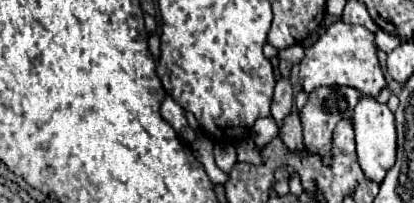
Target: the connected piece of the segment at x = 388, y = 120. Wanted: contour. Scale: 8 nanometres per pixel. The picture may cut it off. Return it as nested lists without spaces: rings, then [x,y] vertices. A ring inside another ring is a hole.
[[[361,95],[359,103],[355,105],[355,113],[353,113],[353,127],[355,127],[357,157],[359,157],[361,169],[367,179],[381,183],[387,175],[387,169],[391,169],[395,163],[395,149],[397,149],[395,117],[385,103],[379,103],[375,97]]]

